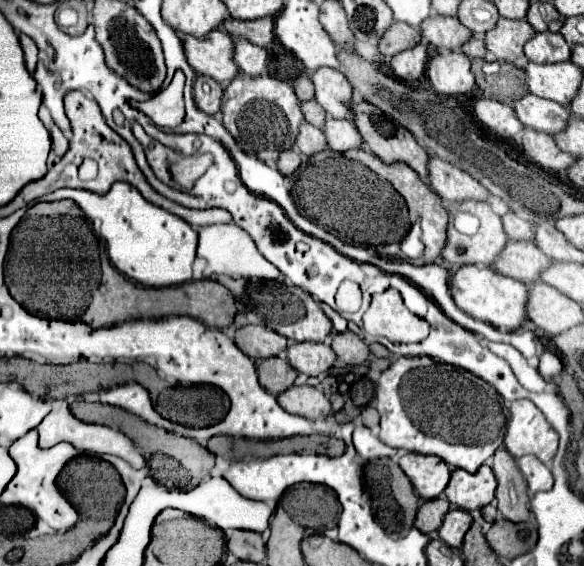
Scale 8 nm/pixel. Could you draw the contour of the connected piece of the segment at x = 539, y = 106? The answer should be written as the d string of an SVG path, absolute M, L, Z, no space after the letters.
M528 93L522 99L516 99L512 103L512 107L524 127L532 127L536 131L544 131L550 135L558 133L558 131L562 131L562 127L566 127L568 111L560 103L554 103L554 101Z

